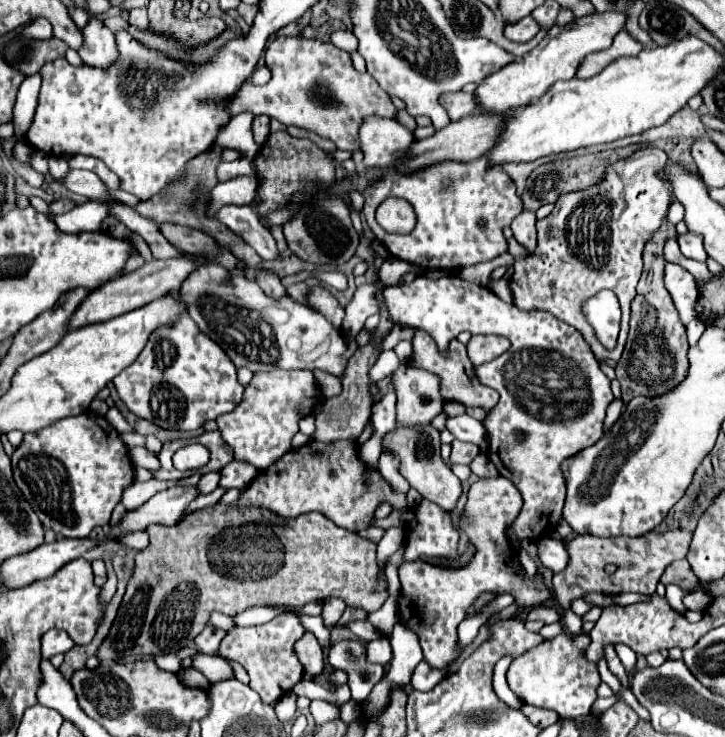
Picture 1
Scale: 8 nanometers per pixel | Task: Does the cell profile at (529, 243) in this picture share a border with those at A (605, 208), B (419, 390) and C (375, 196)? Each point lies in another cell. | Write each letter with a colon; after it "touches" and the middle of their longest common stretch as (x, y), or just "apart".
A: touches (537, 240)
B: apart
C: touches (516, 216)

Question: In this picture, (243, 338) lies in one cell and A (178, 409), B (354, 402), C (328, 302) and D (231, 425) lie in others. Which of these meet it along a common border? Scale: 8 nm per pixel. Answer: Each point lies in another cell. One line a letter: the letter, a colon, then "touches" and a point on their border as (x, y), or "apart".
A: touches (212, 340)
B: touches (348, 361)
C: touches (325, 317)
D: touches (285, 369)

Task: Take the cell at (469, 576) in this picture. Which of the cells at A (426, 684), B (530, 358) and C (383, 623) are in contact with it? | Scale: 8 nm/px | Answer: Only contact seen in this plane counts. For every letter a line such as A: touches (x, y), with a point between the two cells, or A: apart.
A: touches (436, 667)
B: touches (520, 494)
C: touches (398, 608)

